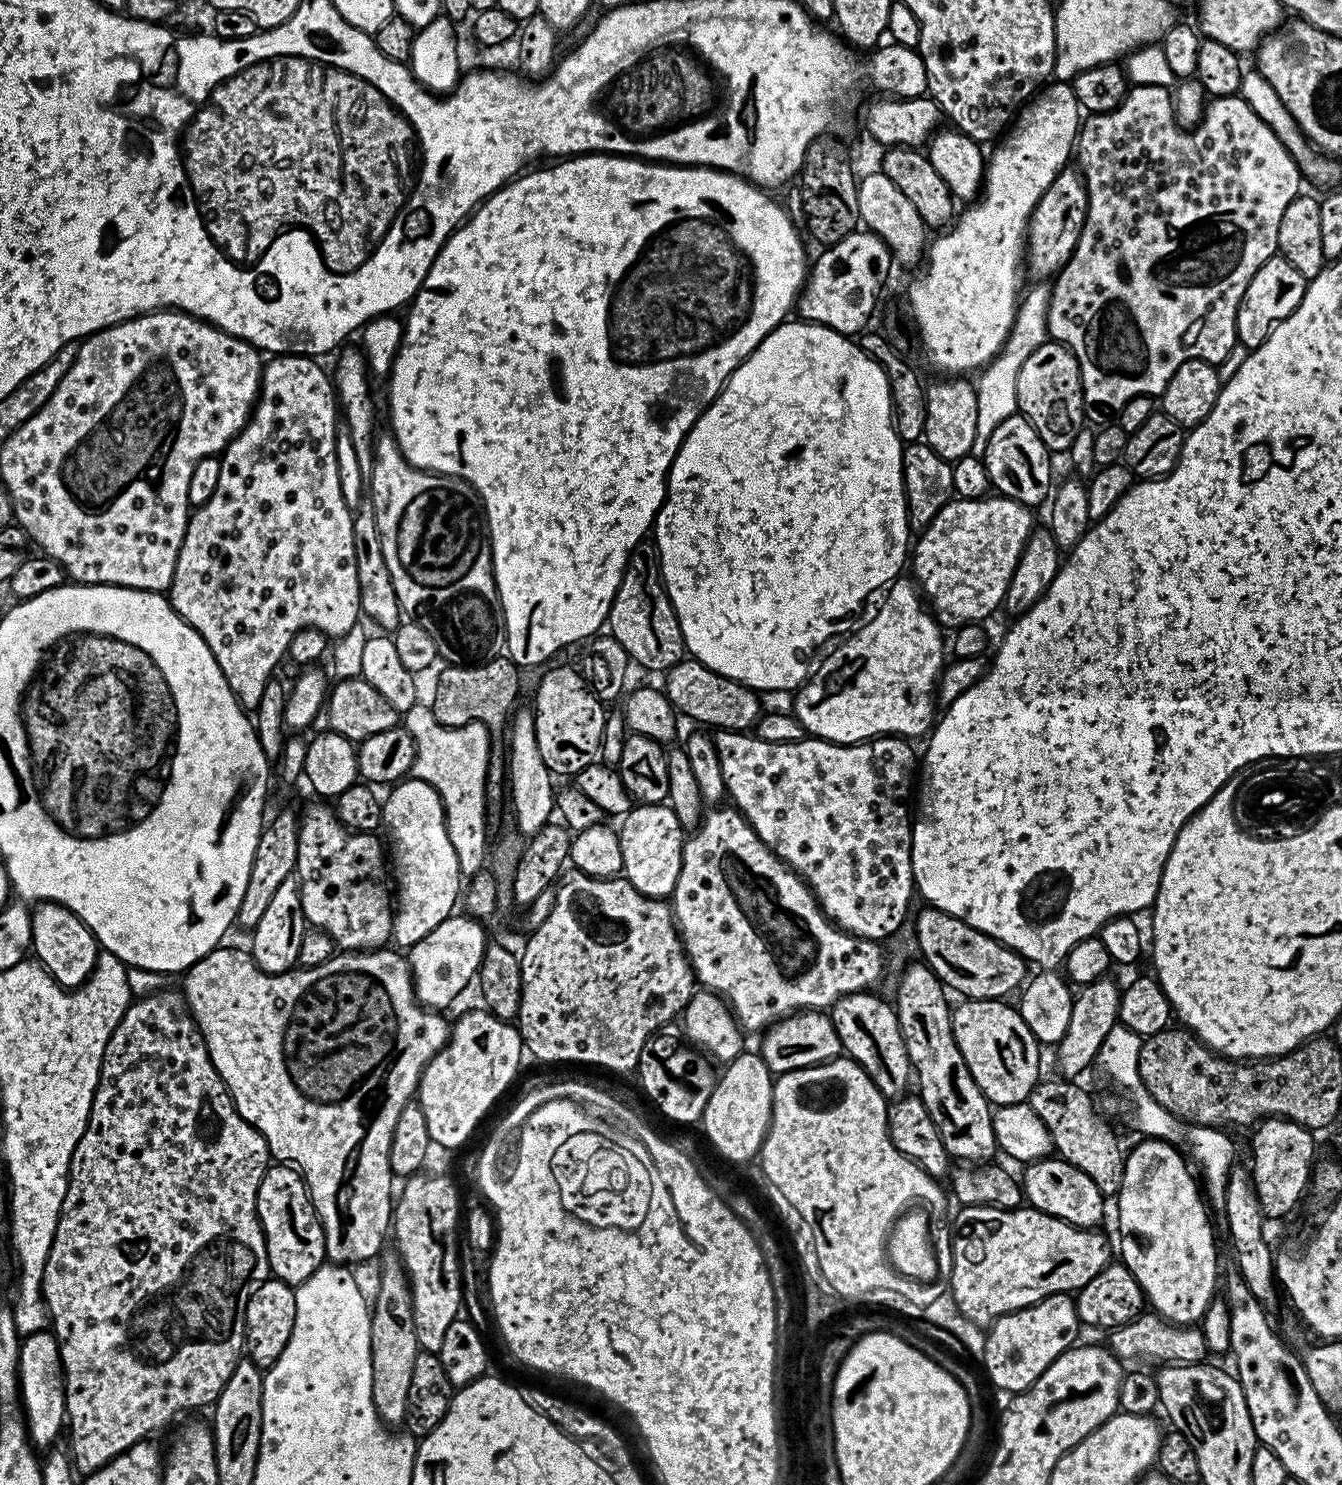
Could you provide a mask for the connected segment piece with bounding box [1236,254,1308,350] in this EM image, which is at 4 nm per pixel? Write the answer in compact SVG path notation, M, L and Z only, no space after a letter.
M1279 254L1271 256L1262 266L1258 266L1258 274L1250 278L1246 286L1246 294L1242 294L1242 302L1236 315L1236 339L1249 350L1262 346L1273 328L1280 324L1302 302L1308 289L1308 281L1286 262Z

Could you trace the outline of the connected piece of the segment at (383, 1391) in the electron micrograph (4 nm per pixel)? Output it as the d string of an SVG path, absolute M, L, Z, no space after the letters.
M387 1283L380 1286L378 1297L372 1306L371 1334L369 1336L370 1363L372 1365L373 1409L385 1425L400 1424L409 1415L408 1395L410 1380L413 1378L414 1362L418 1355L419 1344L411 1325L407 1321L400 1322L392 1308L398 1300L396 1293L391 1292Z

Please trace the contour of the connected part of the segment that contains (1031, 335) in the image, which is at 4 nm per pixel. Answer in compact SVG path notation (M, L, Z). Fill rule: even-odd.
M1038 284L1027 292L1028 289L1019 301L1016 320L1012 323L1006 342L1000 347L1000 353L979 373L980 381L977 379L974 384L978 398L978 431L974 433L971 455L976 458L982 458L986 454L986 442L990 442L990 434L994 434L994 430L998 430L998 426L1002 426L1006 418L1017 415L1018 370L1022 370L1022 362L1026 362L1026 358L1030 358L1030 354L1034 354L1034 350L1042 346L1049 335L1050 300L1047 286Z

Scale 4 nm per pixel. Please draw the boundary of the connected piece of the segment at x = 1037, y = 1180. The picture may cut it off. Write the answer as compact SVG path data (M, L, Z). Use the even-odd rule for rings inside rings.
M1059 1158L1036 1160L1023 1169L1023 1199L1040 1212L1066 1221L1075 1228L1095 1229L1104 1220L1106 1198L1094 1186L1090 1174L1082 1174L1078 1166Z

